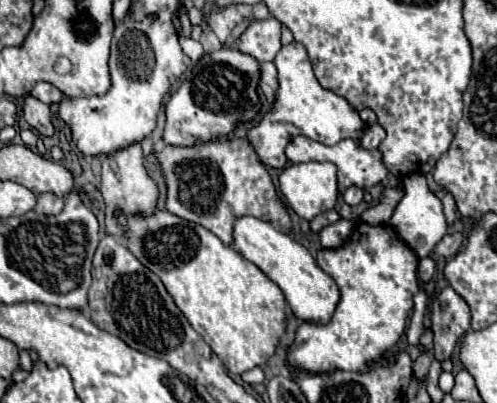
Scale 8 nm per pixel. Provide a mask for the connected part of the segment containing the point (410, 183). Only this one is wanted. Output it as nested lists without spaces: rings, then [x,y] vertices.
[[[423,174],[405,176],[403,186],[405,186],[405,196],[397,204],[389,224],[399,232],[401,240],[405,240],[415,250],[415,254],[419,258],[423,258],[423,256],[429,256],[431,250],[435,248],[435,244],[447,234],[447,222],[445,222],[443,206],[441,206],[441,200],[433,192],[429,192],[427,180]]]

